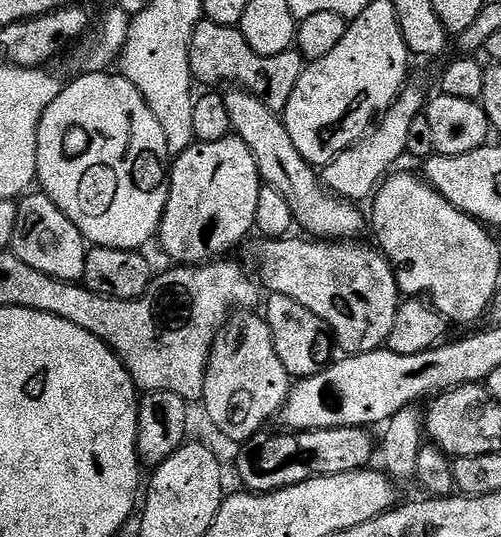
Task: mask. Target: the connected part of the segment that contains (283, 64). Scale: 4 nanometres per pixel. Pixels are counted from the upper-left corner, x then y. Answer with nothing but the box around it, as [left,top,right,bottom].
[187,19,305,114]

